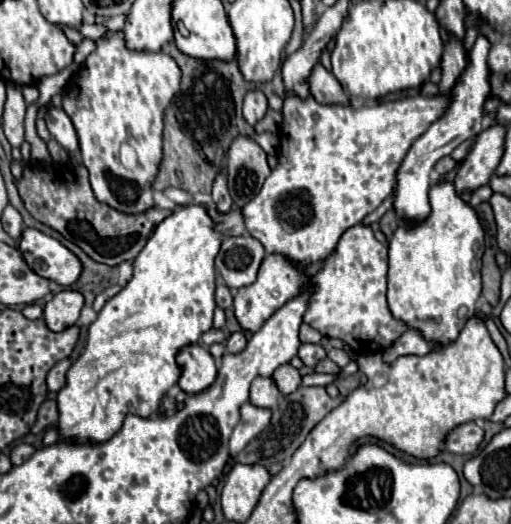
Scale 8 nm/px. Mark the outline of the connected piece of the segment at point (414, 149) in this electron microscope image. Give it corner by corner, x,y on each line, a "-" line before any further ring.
479,34
473,48
465,54
467,58
467,66
463,68
463,72
459,74
459,78
455,80
449,96
449,106
445,110
445,114
433,122
429,126
429,130
419,136
415,140
415,144
411,146
411,150
407,152
401,168
397,170
397,186
395,186
395,202
393,202
393,208
397,212
397,218
399,222
405,222
405,220
423,220
429,216
429,186
431,186
431,170
435,166
435,162
447,154
451,154
461,142
469,140
469,138
475,138
483,126
481,126
481,120
483,120
483,104
485,100
489,98
491,94
491,84
489,84
489,64
487,64
487,54
489,54
489,40

